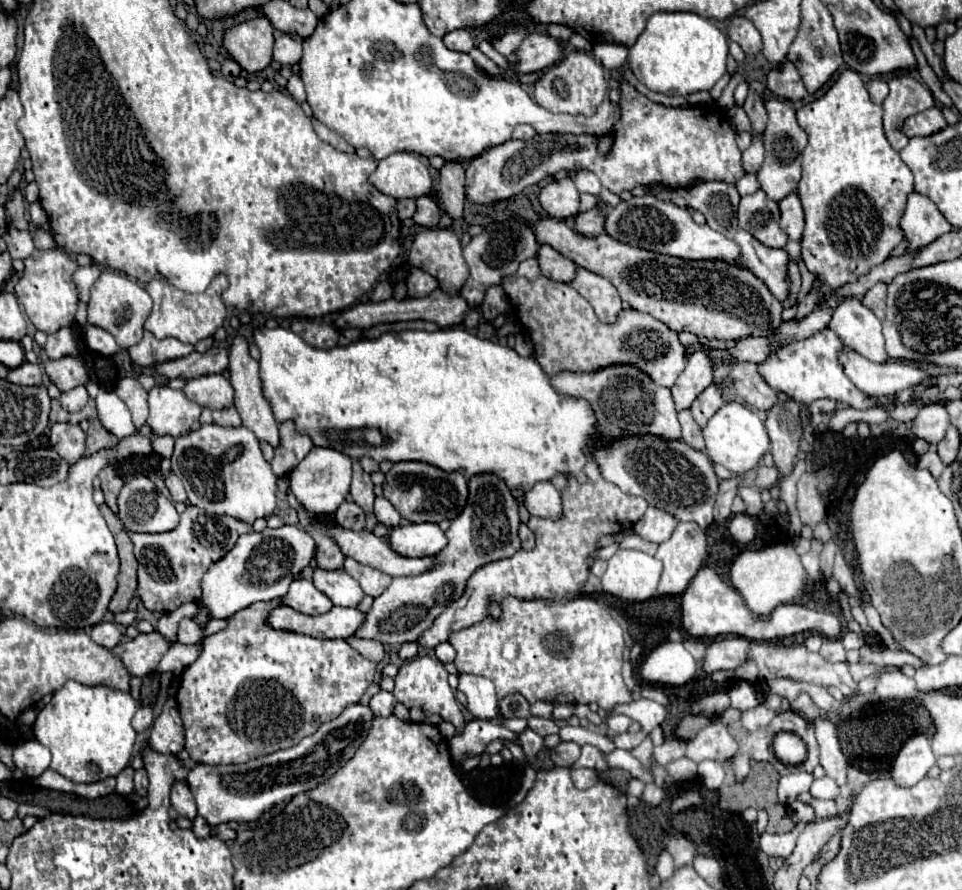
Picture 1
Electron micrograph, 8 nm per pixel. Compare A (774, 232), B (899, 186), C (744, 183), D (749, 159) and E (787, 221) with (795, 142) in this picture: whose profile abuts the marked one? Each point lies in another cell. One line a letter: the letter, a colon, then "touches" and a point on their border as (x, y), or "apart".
A: touches (767, 195)
B: touches (803, 149)
C: touches (757, 179)
D: touches (764, 153)
E: touches (787, 195)

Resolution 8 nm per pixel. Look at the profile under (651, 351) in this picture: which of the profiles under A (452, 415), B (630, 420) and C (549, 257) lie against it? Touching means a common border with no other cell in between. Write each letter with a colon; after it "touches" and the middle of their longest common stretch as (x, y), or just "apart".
A: touches (540, 365)
B: touches (614, 364)
C: touches (548, 276)

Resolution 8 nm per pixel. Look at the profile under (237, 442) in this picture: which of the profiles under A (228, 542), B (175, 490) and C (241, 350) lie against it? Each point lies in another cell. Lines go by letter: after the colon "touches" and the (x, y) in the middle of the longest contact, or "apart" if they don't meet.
A: touches (220, 514)
B: touches (183, 485)
C: touches (251, 432)

